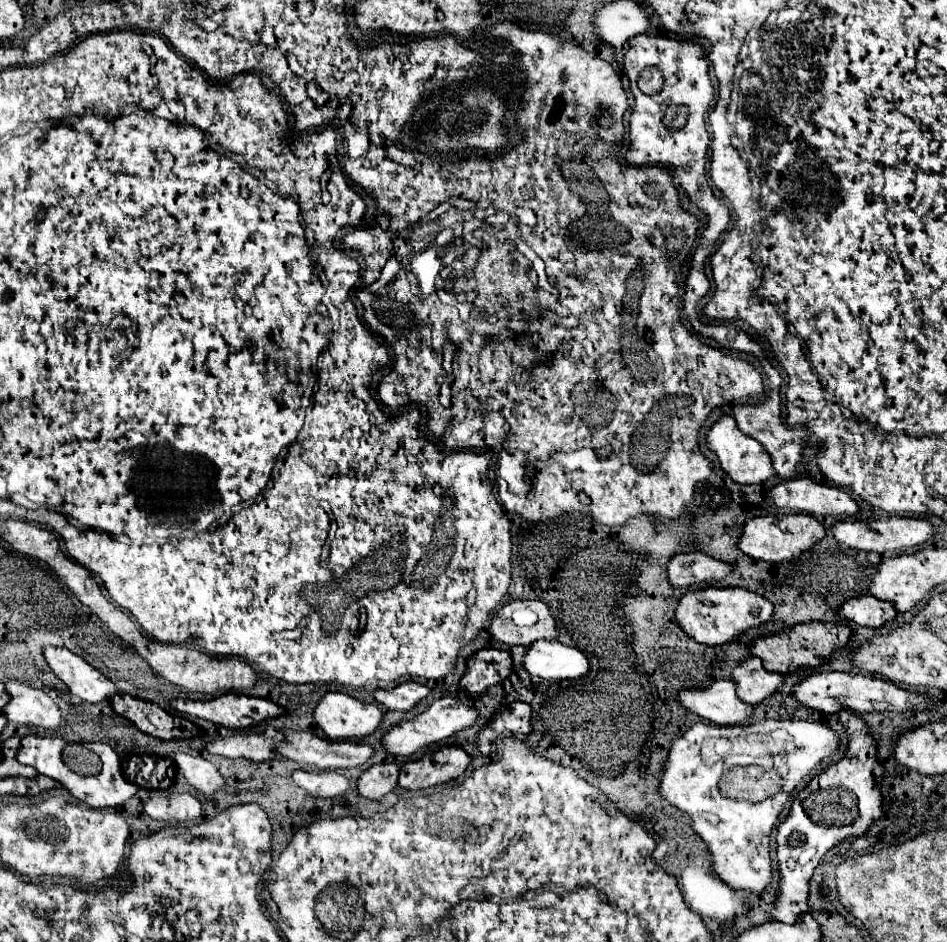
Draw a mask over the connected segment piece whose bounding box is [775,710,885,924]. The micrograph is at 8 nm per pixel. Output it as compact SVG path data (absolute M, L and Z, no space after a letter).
M843 710L837 714L837 718L849 734L847 756L831 764L823 774L815 776L811 784L793 798L791 814L777 828L781 888L779 900L775 902L775 920L785 924L795 924L805 912L811 912L809 882L823 856L849 838L865 836L869 826L883 816L883 800L879 800L879 790L873 790L873 784L883 782L885 768L877 760L873 734L867 722L855 712Z

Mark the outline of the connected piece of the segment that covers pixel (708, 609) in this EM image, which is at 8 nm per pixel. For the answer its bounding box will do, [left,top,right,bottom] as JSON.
[675,588,773,646]

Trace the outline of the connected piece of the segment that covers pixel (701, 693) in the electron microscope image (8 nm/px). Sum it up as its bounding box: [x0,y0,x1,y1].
[677,680,755,724]

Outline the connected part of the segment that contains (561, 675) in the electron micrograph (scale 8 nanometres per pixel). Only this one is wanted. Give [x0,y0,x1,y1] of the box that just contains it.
[523,640,591,680]

